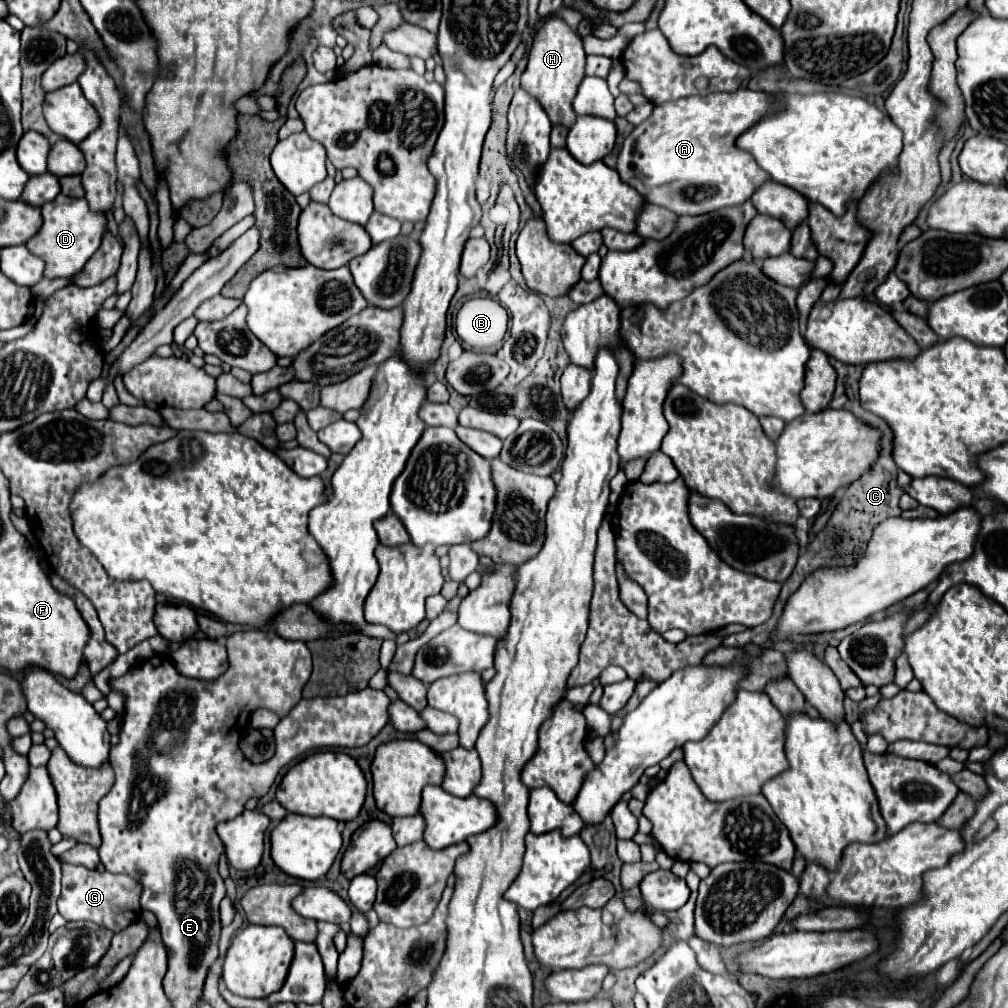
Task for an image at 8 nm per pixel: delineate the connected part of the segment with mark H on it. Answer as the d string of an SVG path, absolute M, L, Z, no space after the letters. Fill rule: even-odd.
M551 13L533 37L531 51L529 51L529 63L521 77L521 85L539 99L539 103L545 109L545 113L549 115L551 123L571 127L575 121L575 111L571 107L571 99L575 97L577 87L583 77L585 77L583 41L563 21L563 17L559 17L557 13Z

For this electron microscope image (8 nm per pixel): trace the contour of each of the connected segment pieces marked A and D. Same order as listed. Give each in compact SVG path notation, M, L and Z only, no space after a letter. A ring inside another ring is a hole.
M737 89L735 93L715 93L705 97L687 97L655 105L653 113L625 137L617 157L617 173L627 185L637 189L647 203L667 207L675 215L703 215L721 207L745 203L755 193L755 189L771 177L761 167L753 165L751 153L735 147L735 139L771 109L773 101L769 99L769 95L751 89Z
M59 195L53 201L41 207L43 211L43 227L37 235L27 243L27 249L45 261L45 277L73 277L83 265L91 259L91 255L99 249L103 235L107 231L107 217L101 211L91 211L87 199L73 199Z

